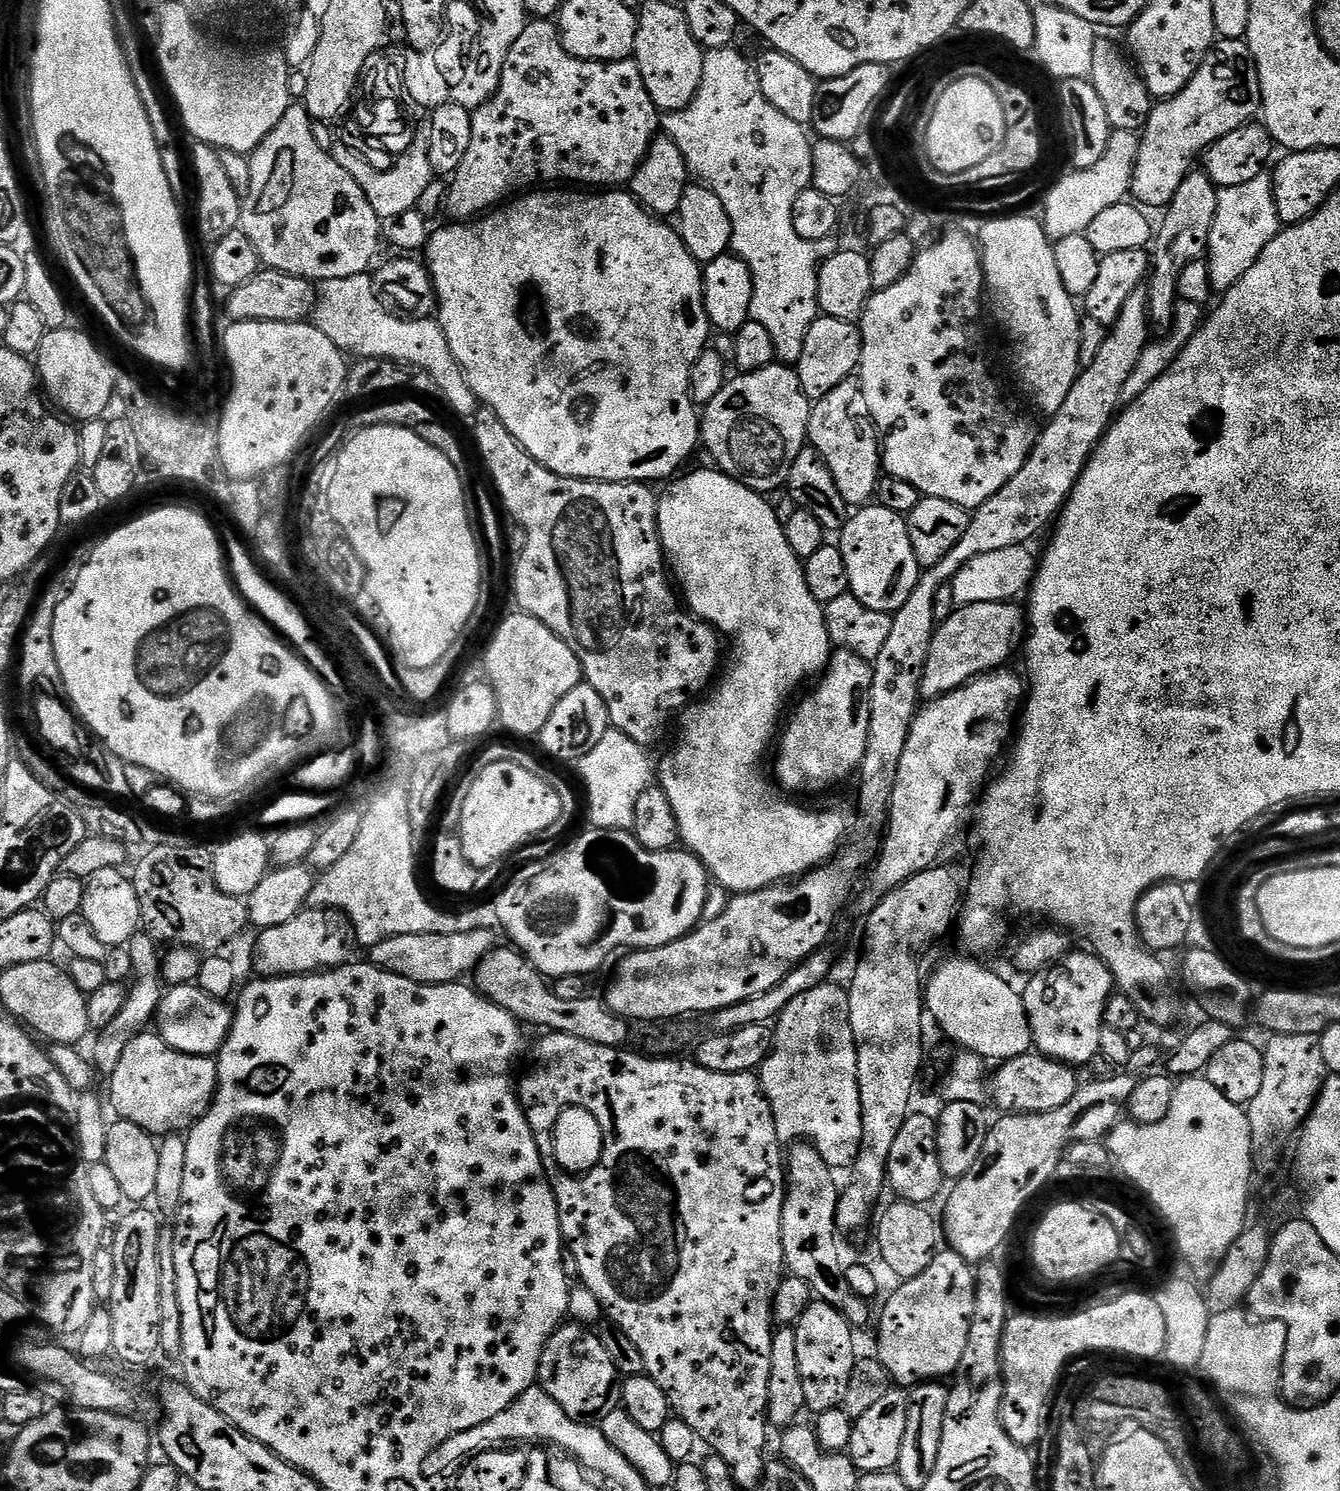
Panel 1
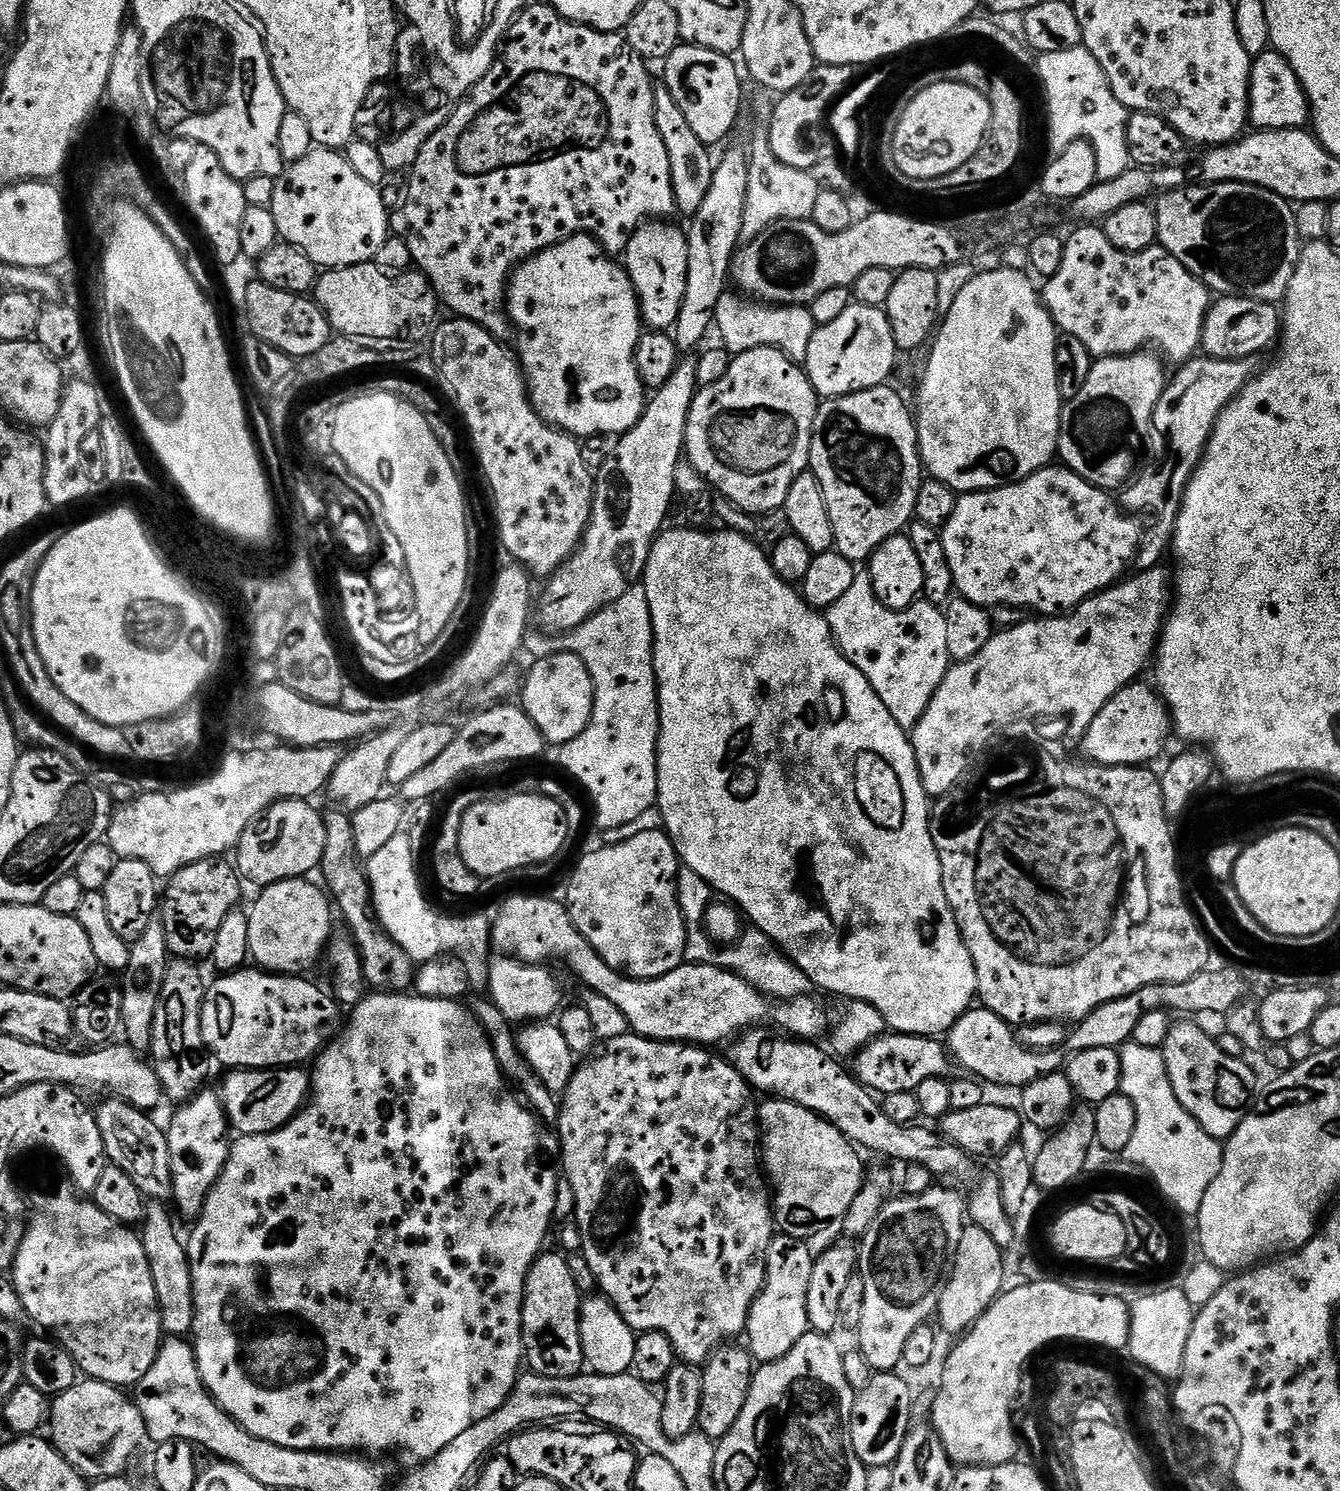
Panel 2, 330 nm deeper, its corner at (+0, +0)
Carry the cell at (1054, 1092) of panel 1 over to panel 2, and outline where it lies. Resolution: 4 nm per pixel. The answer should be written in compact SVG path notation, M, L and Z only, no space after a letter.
M892 1032L872 1040L854 1057L854 1075L869 1092L881 1097L903 1092L915 1092L922 1082L947 1077L950 1053L939 1039Z

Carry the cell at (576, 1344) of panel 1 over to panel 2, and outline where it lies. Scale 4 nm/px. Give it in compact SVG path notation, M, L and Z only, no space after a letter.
M559 1251L540 1253L528 1271L522 1306L523 1363L546 1378L570 1378L585 1371L579 1316L582 1293L570 1274L568 1260Z

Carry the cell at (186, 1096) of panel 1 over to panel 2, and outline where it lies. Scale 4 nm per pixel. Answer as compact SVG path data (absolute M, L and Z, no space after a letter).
M289 1066L286 1068L237 1068L227 1073L224 1085L218 1088L224 1113L233 1133L240 1136L266 1134L286 1126L299 1114L310 1095L310 1076L303 1067Z

